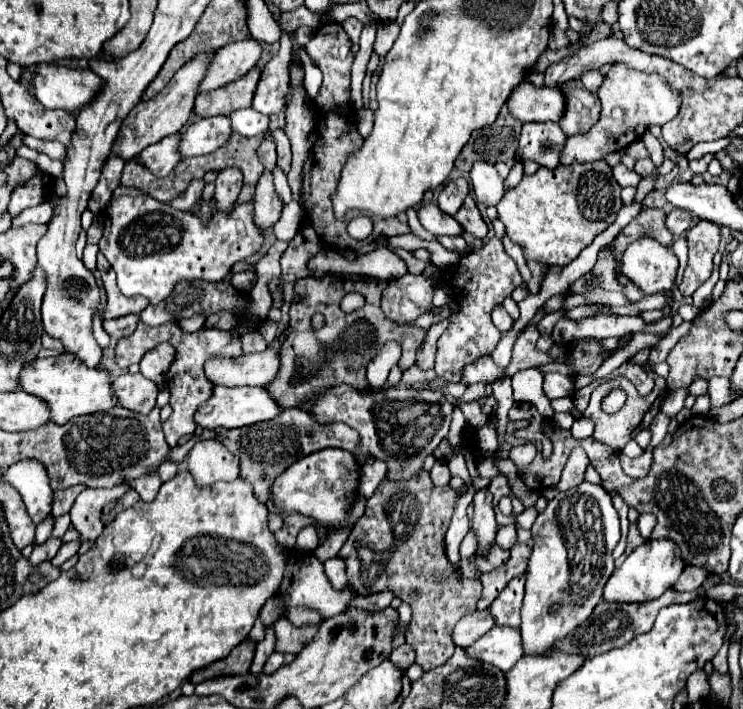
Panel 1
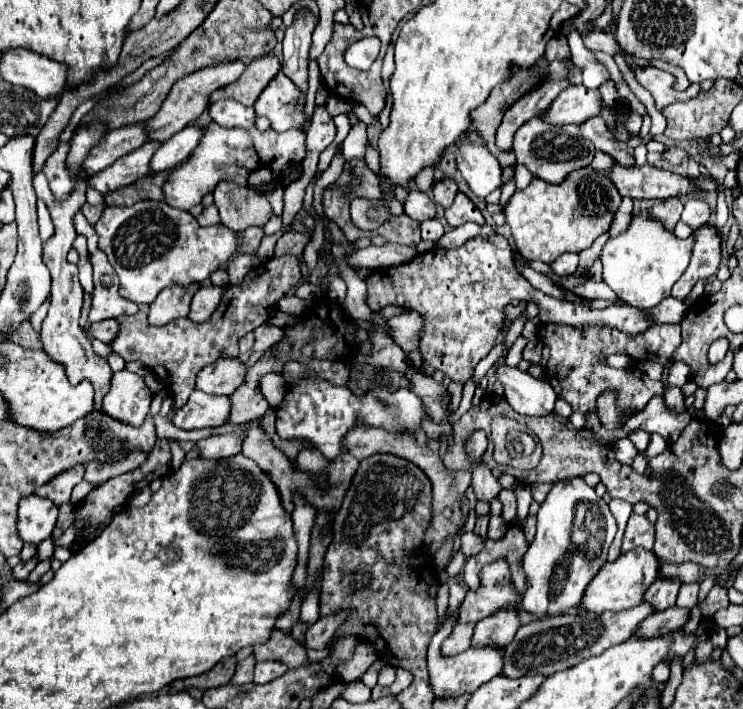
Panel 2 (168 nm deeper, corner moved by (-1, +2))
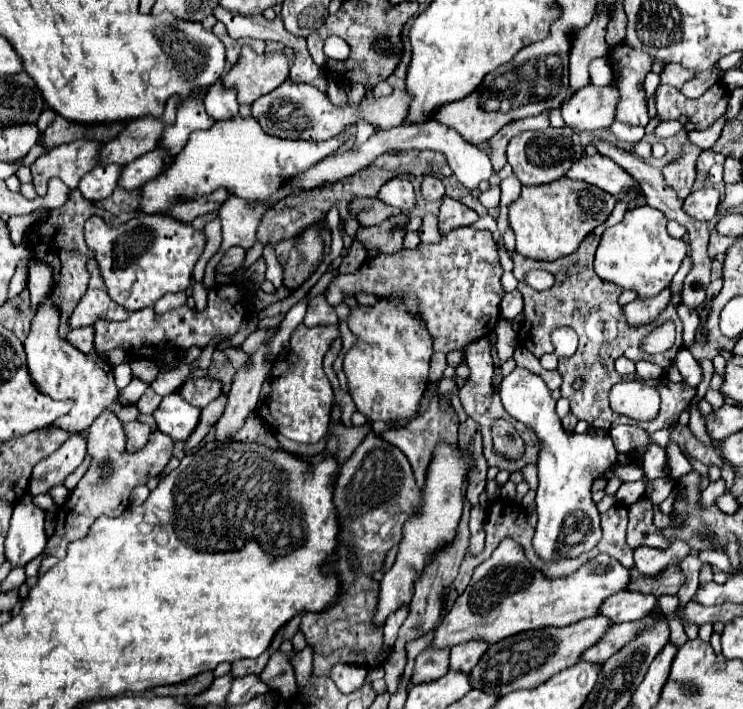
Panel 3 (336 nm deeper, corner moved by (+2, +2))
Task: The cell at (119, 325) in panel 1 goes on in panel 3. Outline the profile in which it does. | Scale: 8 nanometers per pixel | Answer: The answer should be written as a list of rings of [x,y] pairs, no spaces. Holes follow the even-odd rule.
[[[76,328],[70,330],[66,336],[68,342],[72,342],[72,346],[76,346],[80,352],[88,354],[94,350],[94,328]]]

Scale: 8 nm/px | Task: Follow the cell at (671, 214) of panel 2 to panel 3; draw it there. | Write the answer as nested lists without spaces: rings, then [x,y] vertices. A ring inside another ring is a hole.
[[[688,142],[682,146],[682,154],[662,168],[668,186],[678,192],[680,200],[684,200],[692,190],[692,184],[696,180],[696,158],[700,156],[700,152],[702,150],[696,144]]]

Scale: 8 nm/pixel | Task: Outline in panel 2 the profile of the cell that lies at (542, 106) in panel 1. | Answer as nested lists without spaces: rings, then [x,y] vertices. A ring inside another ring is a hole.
[[[583,84],[569,86],[551,102],[539,118],[543,122],[551,122],[555,126],[563,124],[581,124],[593,116],[599,116],[599,90],[589,90]]]

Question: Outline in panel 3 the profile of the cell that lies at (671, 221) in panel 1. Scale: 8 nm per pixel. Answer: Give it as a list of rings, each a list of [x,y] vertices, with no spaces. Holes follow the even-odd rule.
[[[704,186],[702,190],[692,192],[684,200],[684,210],[696,220],[712,220],[716,216],[720,204],[720,192],[712,186]]]

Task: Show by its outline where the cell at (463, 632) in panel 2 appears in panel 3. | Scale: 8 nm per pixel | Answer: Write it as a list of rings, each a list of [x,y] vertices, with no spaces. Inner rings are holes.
[[[448,648],[420,652],[414,662],[412,682],[424,684],[424,682],[432,682],[432,680],[438,680],[440,676],[444,676],[448,672],[448,654],[450,654]]]

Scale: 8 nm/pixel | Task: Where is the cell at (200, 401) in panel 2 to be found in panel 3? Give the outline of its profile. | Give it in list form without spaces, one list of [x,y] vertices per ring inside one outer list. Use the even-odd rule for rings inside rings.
[[[180,394],[164,396],[160,406],[152,412],[156,430],[170,436],[172,440],[186,440],[198,424],[200,408],[184,402]]]

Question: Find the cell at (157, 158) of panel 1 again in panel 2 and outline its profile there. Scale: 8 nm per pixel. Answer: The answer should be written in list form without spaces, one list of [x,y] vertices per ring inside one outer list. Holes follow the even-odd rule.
[[[145,142],[141,148],[137,148],[135,152],[119,158],[117,162],[113,162],[109,168],[101,170],[99,174],[91,176],[91,186],[97,188],[99,192],[107,194],[119,186],[127,186],[133,184],[135,180],[151,174],[149,162],[153,152],[157,150],[157,146],[161,146],[161,142]]]

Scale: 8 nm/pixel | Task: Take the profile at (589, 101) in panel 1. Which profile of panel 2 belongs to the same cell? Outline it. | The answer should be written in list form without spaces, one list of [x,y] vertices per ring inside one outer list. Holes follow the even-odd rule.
[[[601,116],[589,118],[587,122],[579,124],[579,130],[581,130],[583,138],[587,138],[595,144],[597,150],[613,156],[621,166],[633,166],[635,164],[633,152],[627,148],[625,142],[615,138],[615,134],[607,128],[607,124],[603,122]]]

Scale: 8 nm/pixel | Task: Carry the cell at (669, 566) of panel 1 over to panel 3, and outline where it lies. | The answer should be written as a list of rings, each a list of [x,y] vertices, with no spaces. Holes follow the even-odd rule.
[[[504,538],[492,552],[492,556],[474,570],[468,588],[454,600],[450,612],[438,626],[430,648],[454,648],[470,640],[496,644],[526,630],[568,626],[582,618],[596,616],[600,604],[608,596],[622,592],[628,582],[630,570],[626,570],[608,554],[590,558],[588,564],[580,566],[566,578],[548,578],[532,566],[518,542],[514,542],[512,538]]]

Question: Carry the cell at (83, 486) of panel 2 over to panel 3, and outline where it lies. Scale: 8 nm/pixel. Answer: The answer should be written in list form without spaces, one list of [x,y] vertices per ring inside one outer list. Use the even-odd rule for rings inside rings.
[[[60,484],[60,486],[54,486],[52,490],[48,490],[48,494],[52,496],[52,500],[54,500],[54,504],[56,504],[56,506],[62,506],[62,504],[66,502],[66,498],[70,496],[70,490],[68,490],[66,486],[62,486],[62,484]]]

